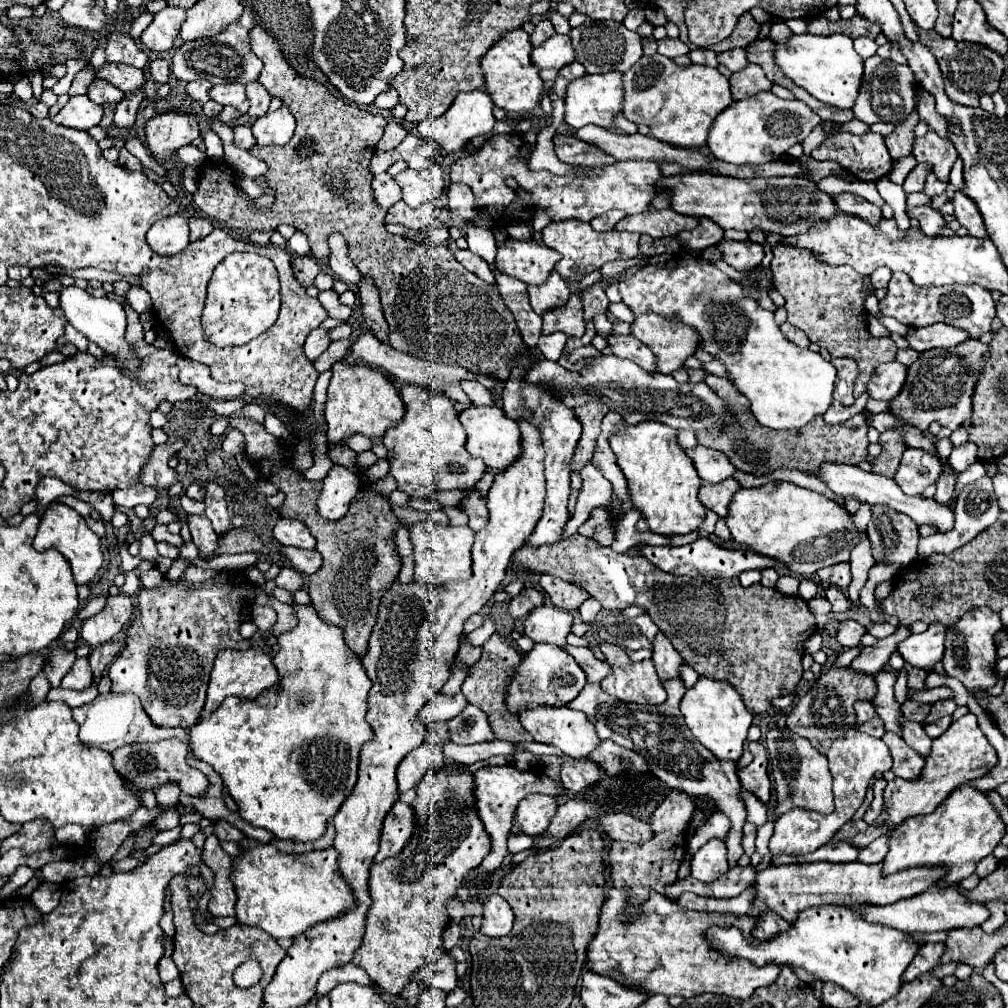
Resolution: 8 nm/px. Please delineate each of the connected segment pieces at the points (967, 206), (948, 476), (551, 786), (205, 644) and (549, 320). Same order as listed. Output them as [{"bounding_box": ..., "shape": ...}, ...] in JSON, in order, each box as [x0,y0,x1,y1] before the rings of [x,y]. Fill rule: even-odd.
[{"bounding_box":[952,191,986,237],"shape":[[[962,191],[954,193],[952,203],[954,203],[954,215],[960,221],[960,225],[966,227],[972,237],[986,237],[984,219],[980,217],[980,211],[976,209],[976,203]]]},{"bounding_box":[934,463,958,505],"shape":[[[944,463],[942,465],[942,475],[936,481],[936,495],[934,495],[936,501],[940,501],[940,503],[946,505],[954,497],[956,483],[958,483],[958,473],[952,469],[952,465]]]},{"bounding_box":[472,765,560,873],"shape":[[[486,765],[482,769],[478,769],[474,775],[474,787],[472,787],[472,795],[474,795],[474,805],[476,805],[476,813],[480,817],[480,821],[484,823],[486,833],[492,839],[492,853],[488,853],[484,857],[484,861],[478,867],[478,873],[486,873],[486,871],[494,871],[504,863],[506,857],[506,837],[510,831],[510,821],[512,821],[512,813],[516,809],[516,805],[520,803],[522,797],[526,797],[528,793],[546,793],[546,795],[558,795],[560,787],[556,781],[548,779],[546,775],[542,775],[540,771],[532,769],[532,771],[518,771],[514,765]]]},{"bounding_box":[108,577,250,729],"shape":[[[224,577],[224,583],[222,579],[212,579],[200,585],[178,581],[170,587],[140,589],[140,615],[130,623],[126,649],[116,657],[116,661],[108,669],[108,677],[112,679],[112,691],[136,693],[154,725],[182,729],[194,727],[206,701],[206,687],[210,681],[210,669],[216,653],[220,649],[248,649],[250,645],[248,639],[240,637],[240,615],[242,607],[246,605],[244,587],[246,581],[242,581],[240,577]]]},{"bounding_box":[542,293,584,337],"shape":[[[572,293],[568,303],[556,309],[550,309],[542,315],[544,327],[542,333],[554,333],[554,331],[562,331],[570,337],[582,337],[584,335],[584,321],[582,321],[582,301],[578,293]]]}]

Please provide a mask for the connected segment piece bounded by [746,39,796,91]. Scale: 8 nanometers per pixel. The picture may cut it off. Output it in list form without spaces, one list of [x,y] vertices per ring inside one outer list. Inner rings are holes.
[[[754,39],[750,45],[746,45],[746,55],[748,55],[748,61],[750,63],[756,63],[764,69],[764,73],[774,81],[774,83],[780,83],[782,87],[790,89],[790,91],[796,91],[794,89],[794,81],[790,81],[790,77],[786,77],[782,73],[782,69],[776,67],[776,61],[774,61],[774,41],[772,39]]]

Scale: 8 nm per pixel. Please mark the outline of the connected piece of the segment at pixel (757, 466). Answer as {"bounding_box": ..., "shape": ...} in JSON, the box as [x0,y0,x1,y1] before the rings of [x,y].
{"bounding_box":[698,377,868,475],"shape":[[[706,377],[706,383],[728,401],[730,409],[736,411],[740,417],[742,431],[736,431],[732,427],[722,429],[720,433],[698,433],[698,443],[704,447],[714,447],[726,453],[726,457],[732,461],[736,469],[742,469],[746,473],[754,475],[766,475],[774,469],[800,469],[804,473],[812,475],[812,469],[820,465],[822,461],[836,461],[836,463],[860,463],[868,457],[868,437],[866,437],[866,417],[864,413],[854,415],[842,425],[828,425],[822,417],[812,419],[804,429],[788,429],[788,431],[776,431],[760,425],[756,417],[750,411],[750,401],[734,387],[732,381],[720,379],[720,377]]]}

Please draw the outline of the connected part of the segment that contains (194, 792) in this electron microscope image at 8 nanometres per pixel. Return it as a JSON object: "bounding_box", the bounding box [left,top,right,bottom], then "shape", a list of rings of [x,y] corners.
{"bounding_box":[112,739,210,797],"shape":[[[166,739],[160,743],[126,745],[126,747],[116,749],[112,753],[112,757],[114,757],[114,765],[122,773],[122,777],[128,777],[128,781],[132,781],[132,785],[136,785],[136,789],[156,789],[156,785],[162,785],[162,781],[176,781],[184,795],[198,797],[198,795],[206,793],[206,789],[210,787],[208,777],[202,771],[198,771],[186,763],[186,759],[184,759],[186,745],[178,739]]]}

